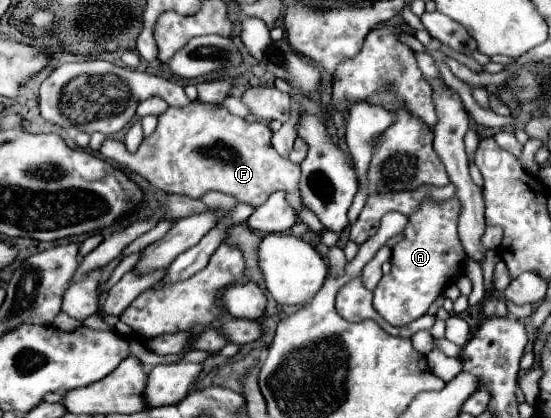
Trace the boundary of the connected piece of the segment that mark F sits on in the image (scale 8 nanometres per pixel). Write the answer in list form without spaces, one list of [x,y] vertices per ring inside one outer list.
[[[194,100],[192,104],[184,108],[168,108],[164,114],[158,116],[156,130],[142,140],[140,148],[136,152],[128,152],[124,140],[110,140],[106,138],[100,154],[108,160],[118,162],[122,168],[128,168],[140,176],[144,176],[150,184],[156,188],[170,192],[170,194],[184,194],[190,198],[200,198],[210,190],[224,192],[236,196],[240,202],[248,202],[250,206],[258,208],[264,204],[270,196],[270,190],[284,190],[288,192],[288,202],[296,208],[296,212],[302,208],[302,198],[298,190],[300,180],[300,166],[292,164],[290,160],[284,160],[278,156],[278,152],[270,144],[272,130],[264,122],[250,122],[246,118],[232,116],[224,106],[212,106],[204,104],[200,100]]]

